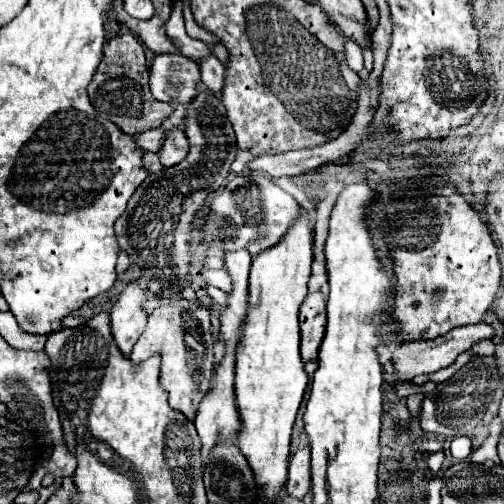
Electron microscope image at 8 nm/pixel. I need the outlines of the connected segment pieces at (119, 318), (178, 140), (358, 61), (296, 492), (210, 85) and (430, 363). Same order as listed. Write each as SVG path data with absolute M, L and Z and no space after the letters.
M129 283L111 309L111 333L123 357L129 357L135 341L145 331L147 313L143 311L143 303L147 295L141 283Z
M173 129L167 133L167 139L159 151L159 159L165 167L175 167L179 165L189 153L189 141L183 131Z
M351 39L345 41L345 49L347 49L347 63L353 71L363 71L363 51L357 43L353 43Z
M307 445L299 449L289 461L289 481L287 493L295 499L303 499L311 489L311 467L309 467L309 449Z
M207 57L199 63L201 67L201 75L203 75L203 83L205 87L213 93L213 95L221 95L223 87L225 87L225 65L215 57Z
M477 323L477 325L467 325L467 327L457 327L451 329L447 335L437 337L435 341L415 341L415 343L403 343L401 347L395 349L391 361L395 365L395 373L399 381L411 381L417 375L427 375L435 373L455 361L455 357L463 351L469 351L477 341L481 339L491 339L493 337L493 327L487 323Z

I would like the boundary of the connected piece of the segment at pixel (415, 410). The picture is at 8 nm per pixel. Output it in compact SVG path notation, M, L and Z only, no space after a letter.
M415 393L415 395L407 397L407 407L411 411L411 417L419 417L419 411L421 411L421 405L423 405L425 397L427 397L425 393Z

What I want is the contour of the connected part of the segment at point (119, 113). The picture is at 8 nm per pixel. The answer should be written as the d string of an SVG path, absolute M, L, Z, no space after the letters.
M115 35L103 49L103 59L93 75L93 81L89 83L89 99L95 107L95 111L115 125L121 127L123 133L135 135L143 133L155 127L161 127L161 123L173 113L173 105L155 101L155 97L149 91L149 67L145 61L145 53L141 43L131 35Z

